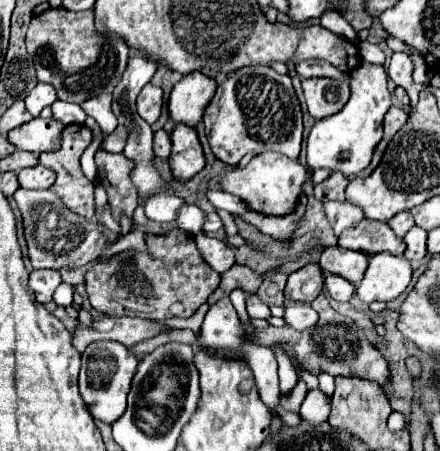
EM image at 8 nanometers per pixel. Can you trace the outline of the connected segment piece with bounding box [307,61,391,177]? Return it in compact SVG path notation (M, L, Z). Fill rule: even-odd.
M361 63L351 71L351 99L347 105L321 121L317 121L307 141L307 165L311 169L329 169L343 175L357 175L373 157L377 143L383 137L383 117L391 107L391 93L387 89L387 73L383 65Z

